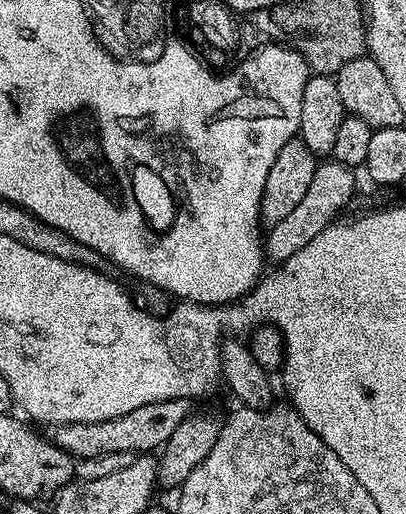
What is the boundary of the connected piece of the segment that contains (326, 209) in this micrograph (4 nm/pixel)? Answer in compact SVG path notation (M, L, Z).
M325 161L315 169L315 177L311 177L311 186L303 196L303 201L283 217L283 221L272 224L263 239L263 251L266 256L274 259L274 264L280 265L299 253L323 229L338 218L337 215L353 199L354 168L344 167L336 161Z

